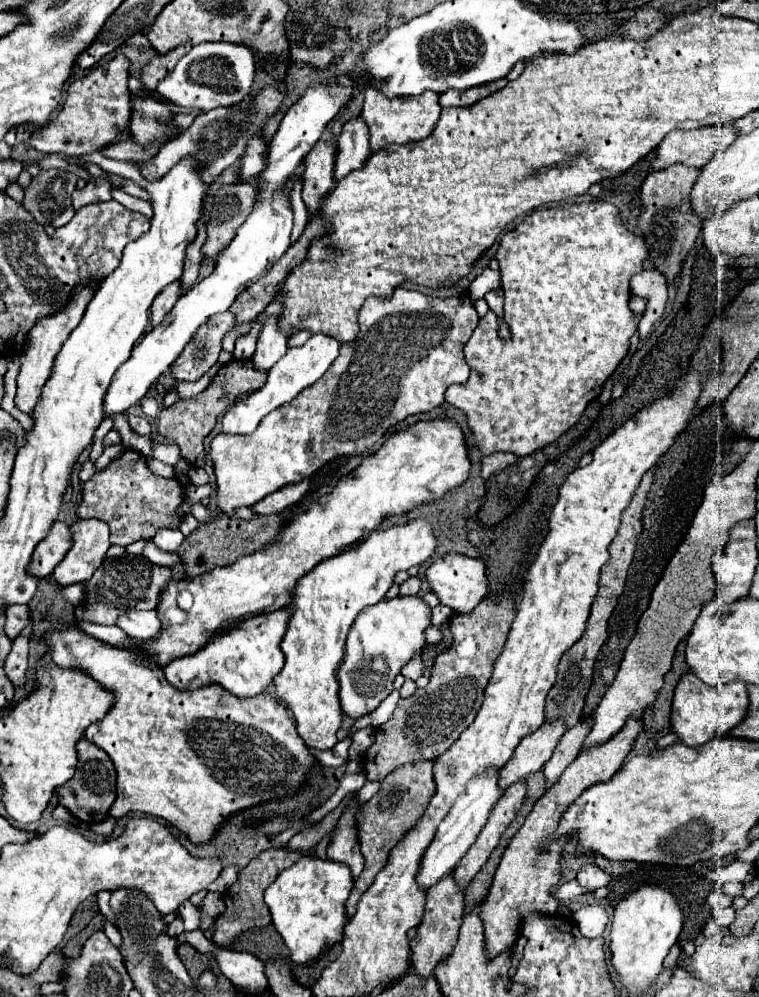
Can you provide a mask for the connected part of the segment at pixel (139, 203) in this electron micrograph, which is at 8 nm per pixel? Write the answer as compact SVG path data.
M116 187L112 188L111 195L114 200L118 201L120 204L125 206L129 210L139 212L149 218L152 218L153 210L149 202L131 196L123 192L122 189L118 189Z

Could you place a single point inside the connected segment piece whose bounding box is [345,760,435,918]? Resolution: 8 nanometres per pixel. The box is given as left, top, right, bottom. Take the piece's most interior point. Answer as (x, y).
(404, 795)

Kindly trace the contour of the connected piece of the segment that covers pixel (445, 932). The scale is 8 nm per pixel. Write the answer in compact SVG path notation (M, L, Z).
M453 872L443 876L443 880L439 880L439 884L435 884L427 890L425 914L423 914L421 924L417 926L415 938L411 940L411 964L419 976L423 976L423 978L431 976L435 966L451 954L453 944L457 942L459 928L461 928L463 910L465 910L465 892L455 882Z

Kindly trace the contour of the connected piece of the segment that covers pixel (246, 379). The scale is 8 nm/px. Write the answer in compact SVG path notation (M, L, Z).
M231 360L229 364L225 364L217 372L211 386L207 390L203 390L199 396L195 396L191 400L179 400L173 406L161 410L161 414L159 414L159 434L173 440L179 446L181 456L189 464L203 466L203 440L215 428L217 418L223 416L227 412L227 408L233 406L239 398L255 392L263 384L265 384L265 378L259 372L253 370L251 360Z

